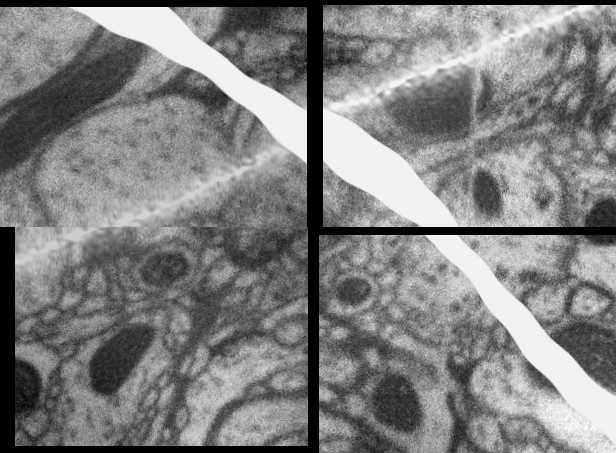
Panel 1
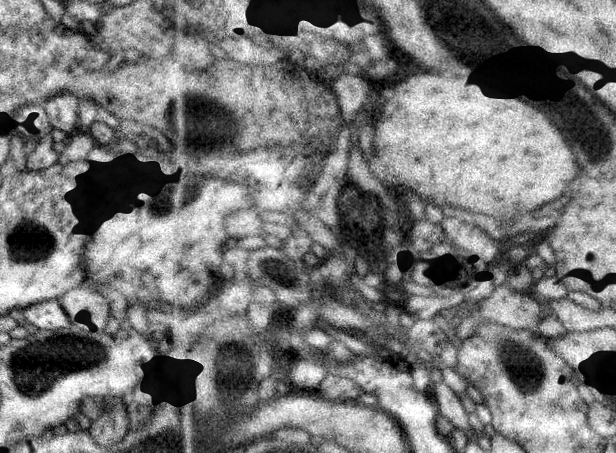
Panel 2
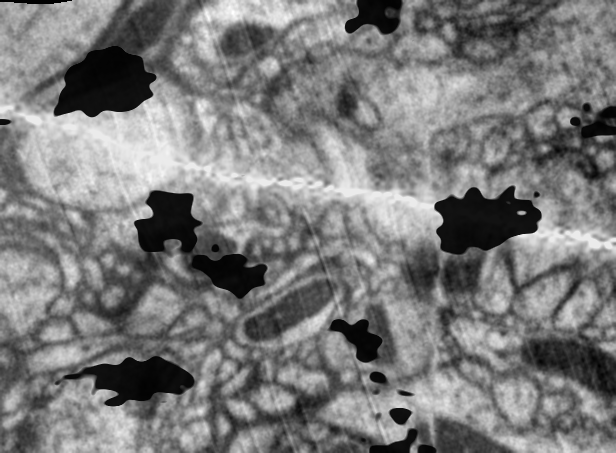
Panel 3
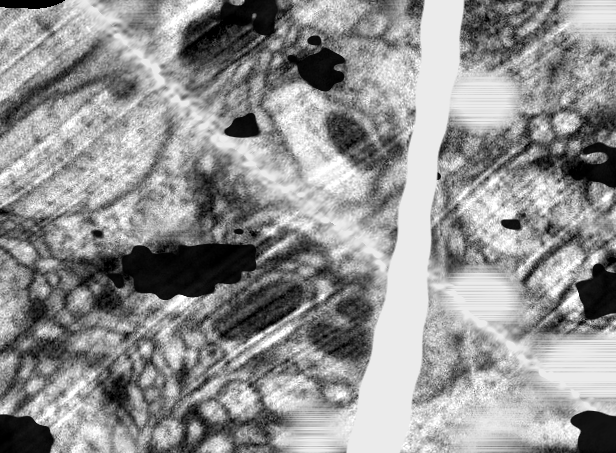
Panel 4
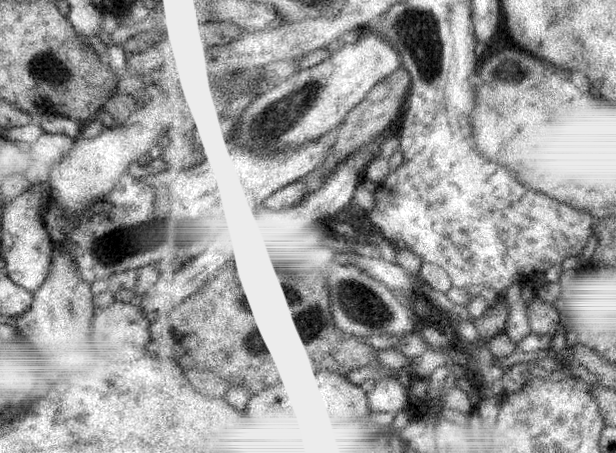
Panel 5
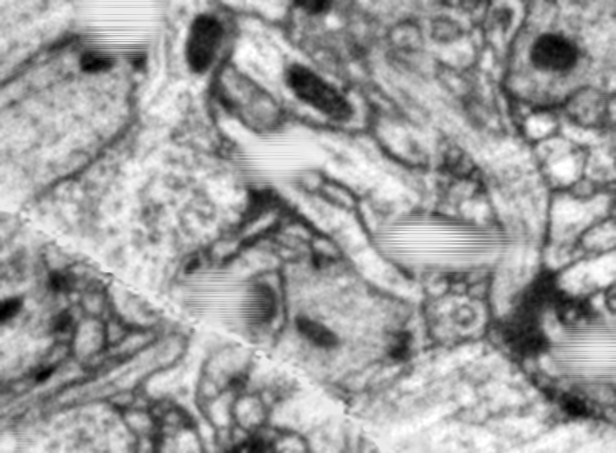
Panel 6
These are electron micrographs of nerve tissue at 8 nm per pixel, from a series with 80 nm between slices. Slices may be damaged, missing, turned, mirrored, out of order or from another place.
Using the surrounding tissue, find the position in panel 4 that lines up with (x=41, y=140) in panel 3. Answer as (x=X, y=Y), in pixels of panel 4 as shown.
(x=14, y=160)

